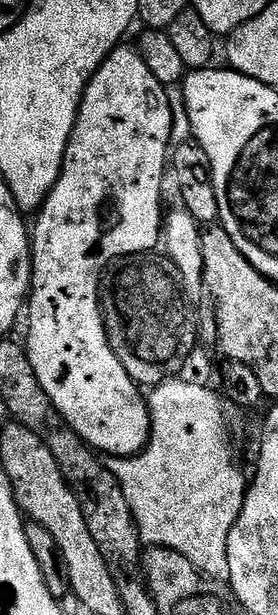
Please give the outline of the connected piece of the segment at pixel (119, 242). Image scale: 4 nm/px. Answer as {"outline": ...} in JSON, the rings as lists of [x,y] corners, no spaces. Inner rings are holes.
{"outline":[[[117,47],[111,55],[102,63],[102,67],[98,67],[98,71],[90,79],[90,83],[84,92],[84,98],[80,104],[78,111],[78,119],[74,123],[74,131],[70,135],[70,143],[66,147],[66,155],[62,163],[62,171],[58,183],[54,183],[54,187],[50,191],[48,198],[44,200],[43,205],[40,206],[38,212],[35,214],[36,226],[33,224],[30,229],[30,240],[32,242],[32,288],[28,295],[26,302],[26,321],[28,317],[28,341],[26,340],[26,348],[28,351],[28,358],[34,367],[34,375],[38,375],[38,383],[42,383],[42,391],[46,391],[46,395],[50,395],[50,399],[54,403],[54,407],[62,415],[62,419],[66,419],[66,423],[73,431],[78,434],[88,445],[91,445],[93,450],[99,451],[101,454],[108,457],[134,457],[140,453],[148,445],[148,440],[152,438],[152,416],[148,413],[148,403],[145,394],[142,392],[141,386],[133,381],[131,375],[126,371],[126,367],[122,367],[122,363],[118,359],[118,355],[114,355],[114,351],[108,345],[108,336],[106,335],[106,327],[104,326],[104,312],[100,309],[100,281],[104,277],[104,271],[117,261],[119,257],[133,257],[135,253],[149,252],[152,244],[159,244],[162,239],[162,217],[160,221],[160,200],[164,197],[164,173],[166,177],[166,170],[170,165],[170,146],[172,145],[172,116],[170,115],[170,99],[168,98],[168,91],[165,85],[158,83],[158,79],[154,79],[154,75],[150,72],[150,67],[146,67],[146,63],[142,59],[142,55],[135,48],[124,49],[125,47]]]}

